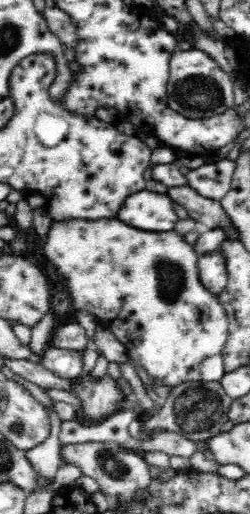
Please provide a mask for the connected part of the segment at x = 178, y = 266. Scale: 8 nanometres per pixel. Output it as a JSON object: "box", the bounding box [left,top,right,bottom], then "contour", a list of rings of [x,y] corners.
{"box":[42,218,229,388],"contour":[[[80,218],[52,221],[52,226],[48,230],[48,238],[42,244],[44,260],[54,266],[60,280],[68,287],[76,311],[94,315],[98,326],[110,329],[122,343],[122,346],[127,348],[127,354],[146,370],[152,380],[152,385],[158,384],[158,386],[170,386],[170,388],[178,386],[178,384],[184,384],[184,382],[198,382],[198,380],[206,382],[220,381],[226,373],[223,363],[223,350],[229,333],[228,317],[226,317],[226,311],[224,311],[217,295],[208,292],[206,287],[200,284],[197,267],[199,255],[196,253],[194,246],[190,246],[185,241],[184,236],[180,236],[174,230],[168,232],[139,230],[115,218],[98,220]]]}

